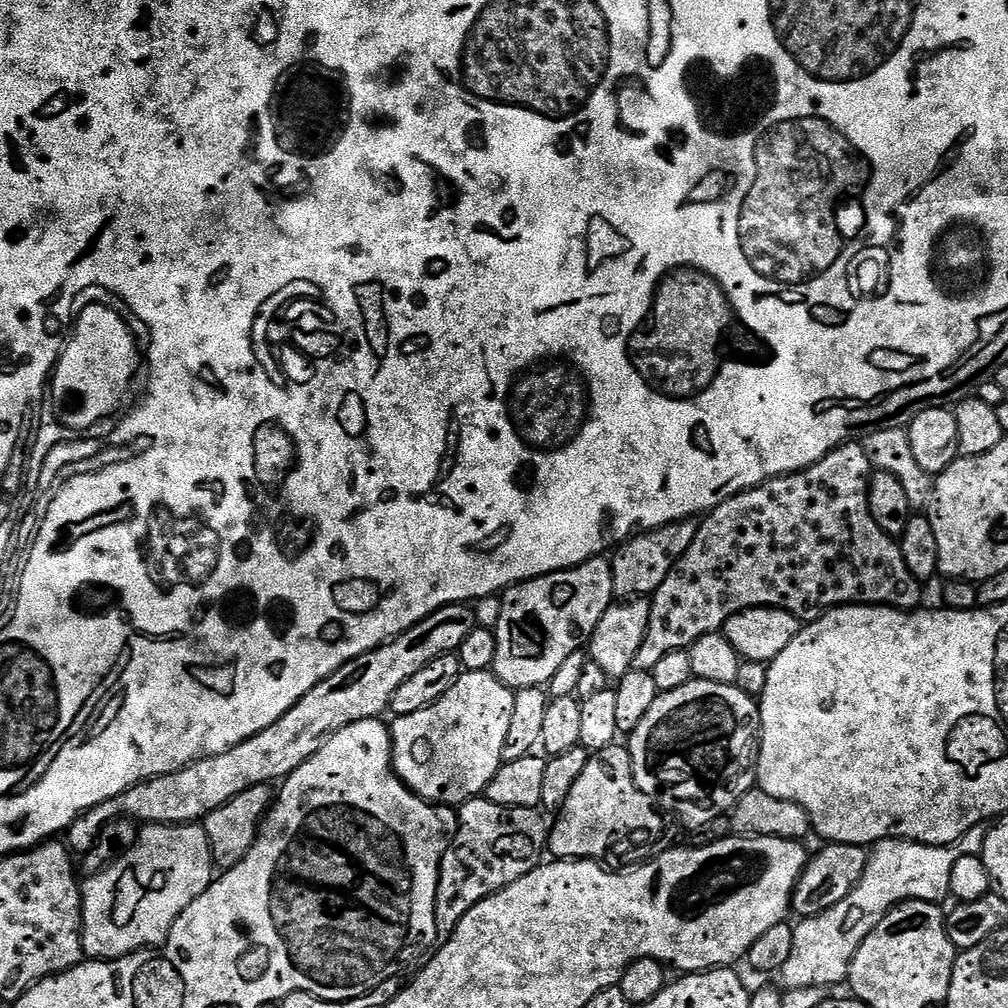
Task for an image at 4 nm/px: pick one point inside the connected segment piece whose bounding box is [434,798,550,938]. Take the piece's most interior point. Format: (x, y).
(495, 845)

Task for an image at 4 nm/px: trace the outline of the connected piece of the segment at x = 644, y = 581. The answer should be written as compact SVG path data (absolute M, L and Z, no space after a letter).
M695 519L682 520L679 524L667 524L661 528L641 531L624 541L615 549L611 557L612 577L616 596L624 600L651 597L652 593L666 582L666 574L674 570L678 558L690 550L690 542L694 542L694 534L698 527Z

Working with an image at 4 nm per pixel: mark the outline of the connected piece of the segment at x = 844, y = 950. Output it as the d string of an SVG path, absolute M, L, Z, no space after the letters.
M974 826L961 840L951 846L917 844L914 840L880 841L871 849L868 865L858 886L838 906L830 906L817 916L803 917L794 927L794 950L778 976L784 979L785 989L798 987L824 987L843 985L848 979L854 954L861 942L882 922L882 918L905 900L925 900L940 904L950 896L950 870L963 856L980 856L988 828Z

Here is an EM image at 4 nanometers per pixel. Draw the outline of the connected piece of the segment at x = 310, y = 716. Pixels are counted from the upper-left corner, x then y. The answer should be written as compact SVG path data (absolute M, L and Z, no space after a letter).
M447 604L434 610L434 614L422 618L422 622L410 626L410 630L406 630L402 635L388 640L382 646L378 646L374 650L346 662L338 670L334 670L334 674L330 674L322 682L318 682L318 686L314 686L314 690L310 690L293 708L286 714L282 714L282 718L278 718L278 722L266 726L266 730L246 738L241 744L222 754L204 756L201 760L195 760L193 764L178 769L177 772L162 774L153 780L144 780L141 784L135 784L133 788L127 788L122 794L86 810L68 827L66 843L69 849L76 854L89 852L94 846L102 826L106 826L112 820L127 818L144 824L195 824L203 821L204 817L209 816L214 810L218 810L218 806L226 806L226 802L230 802L230 798L238 798L238 794L242 794L242 790L250 790L250 786L283 781L291 772L298 770L298 766L302 766L302 762L310 759L323 746L324 741L338 730L342 730L354 722L383 717L383 712L389 711L394 698L394 690L398 690L398 686L402 686L402 682L406 682L406 678L418 674L418 670L422 670L422 666L426 666L426 662L434 662L434 658L455 653L462 646L462 641L470 634L470 630L474 630L477 626L475 611L468 604Z

